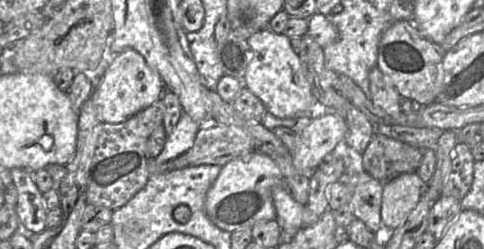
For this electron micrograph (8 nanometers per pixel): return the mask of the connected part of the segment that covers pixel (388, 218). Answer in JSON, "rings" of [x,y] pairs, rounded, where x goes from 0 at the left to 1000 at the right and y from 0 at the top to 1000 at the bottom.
{"rings":[[[862,691],[833,695],[791,731],[789,896],[808,924],[822,916],[862,827],[878,735]]]}

